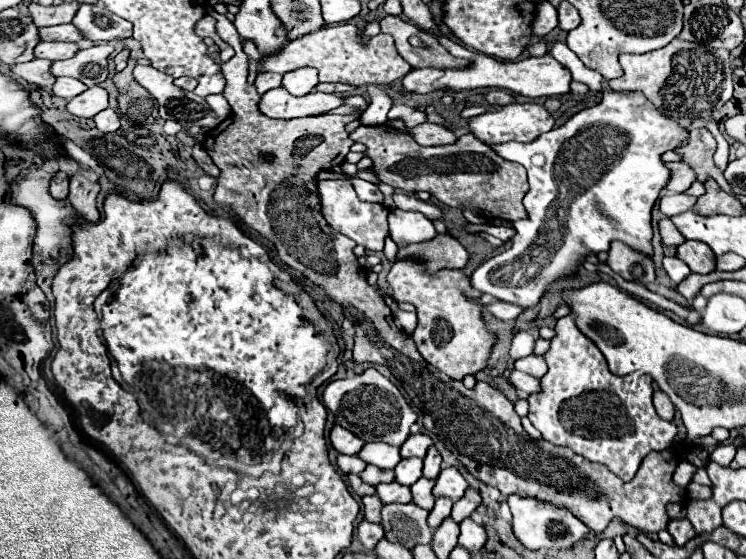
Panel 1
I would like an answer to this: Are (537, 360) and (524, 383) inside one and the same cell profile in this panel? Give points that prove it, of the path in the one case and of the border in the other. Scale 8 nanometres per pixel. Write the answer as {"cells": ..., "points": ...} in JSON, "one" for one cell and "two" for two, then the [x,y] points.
{"cells":"two","points":[[512,367],[514,367],[516,370],[522,371],[523,373],[528,373],[529,375],[532,375],[534,378],[540,380]]}

